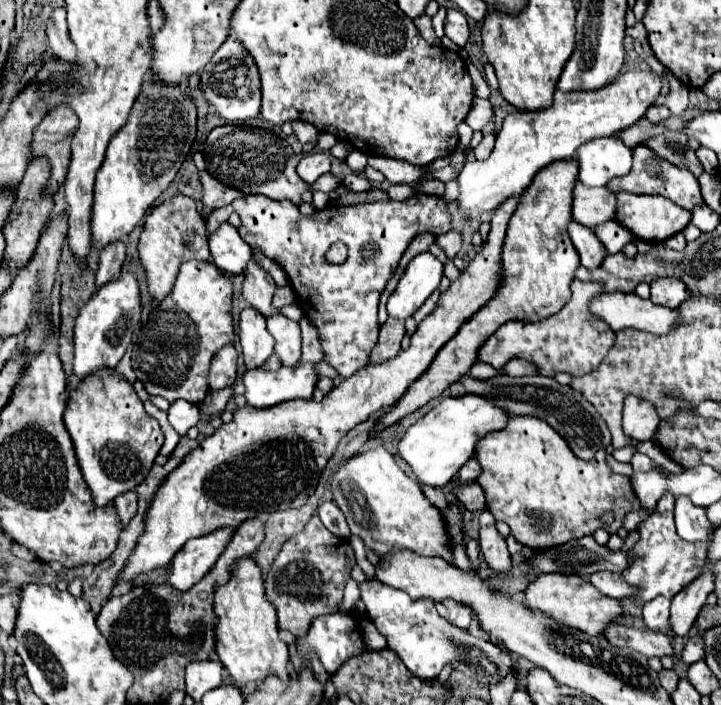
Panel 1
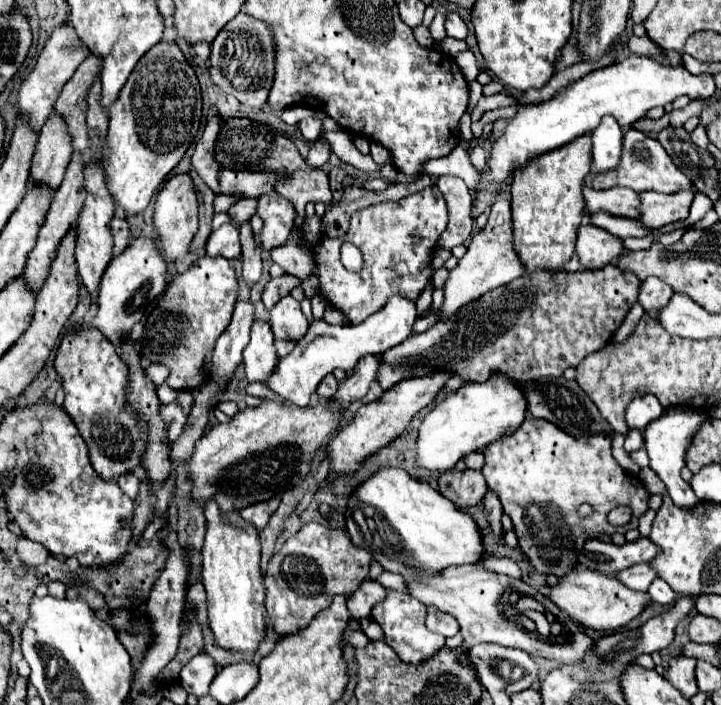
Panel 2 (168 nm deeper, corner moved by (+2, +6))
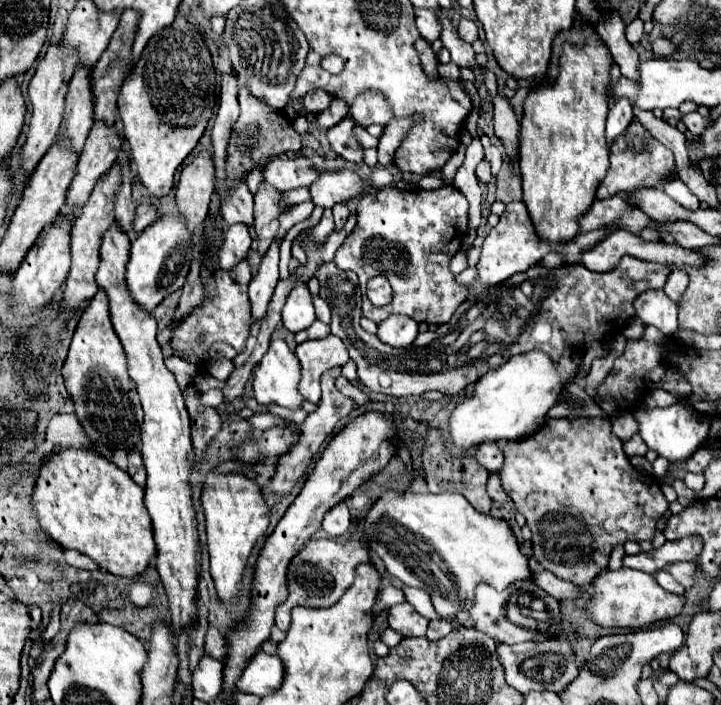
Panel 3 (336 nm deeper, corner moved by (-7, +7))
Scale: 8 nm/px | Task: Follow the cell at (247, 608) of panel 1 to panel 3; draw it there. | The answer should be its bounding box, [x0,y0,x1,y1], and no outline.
[200,473,270,605]

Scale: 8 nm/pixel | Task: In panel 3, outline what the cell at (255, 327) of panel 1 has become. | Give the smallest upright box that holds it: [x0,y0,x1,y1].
[254,339,306,409]

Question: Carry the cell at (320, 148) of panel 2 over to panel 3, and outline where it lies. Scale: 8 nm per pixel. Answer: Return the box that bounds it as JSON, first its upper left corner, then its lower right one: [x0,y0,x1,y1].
[328,113,364,163]

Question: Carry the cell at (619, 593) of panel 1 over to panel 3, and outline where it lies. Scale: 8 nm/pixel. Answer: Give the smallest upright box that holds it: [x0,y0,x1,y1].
[666,563,696,589]

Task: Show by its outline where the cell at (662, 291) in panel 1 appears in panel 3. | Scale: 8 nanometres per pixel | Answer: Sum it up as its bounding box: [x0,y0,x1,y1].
[634,289,678,337]

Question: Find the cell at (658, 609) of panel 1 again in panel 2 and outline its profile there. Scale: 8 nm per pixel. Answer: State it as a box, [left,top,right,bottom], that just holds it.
[647,578,675,606]

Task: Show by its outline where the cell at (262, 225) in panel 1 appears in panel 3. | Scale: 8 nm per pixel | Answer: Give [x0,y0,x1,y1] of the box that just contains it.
[334,185,468,323]

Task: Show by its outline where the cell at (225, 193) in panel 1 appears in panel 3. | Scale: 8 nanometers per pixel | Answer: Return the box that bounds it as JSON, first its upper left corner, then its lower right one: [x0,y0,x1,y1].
[264,157,320,191]

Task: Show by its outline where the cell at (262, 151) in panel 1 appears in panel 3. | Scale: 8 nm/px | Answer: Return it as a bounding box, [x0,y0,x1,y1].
[310,171,370,207]

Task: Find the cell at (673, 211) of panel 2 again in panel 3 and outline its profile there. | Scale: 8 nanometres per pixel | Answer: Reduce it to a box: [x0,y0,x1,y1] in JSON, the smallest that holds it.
[662,179,700,211]

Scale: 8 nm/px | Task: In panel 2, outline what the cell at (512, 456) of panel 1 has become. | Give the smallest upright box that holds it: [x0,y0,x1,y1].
[483,418,649,576]

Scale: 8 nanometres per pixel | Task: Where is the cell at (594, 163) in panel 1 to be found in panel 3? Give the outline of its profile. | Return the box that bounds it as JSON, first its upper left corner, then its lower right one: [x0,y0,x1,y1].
[606,97,634,141]

